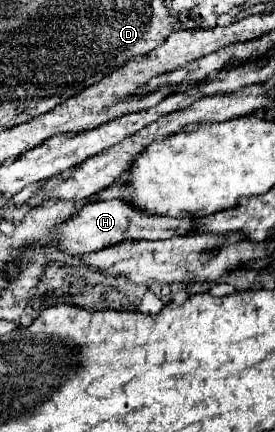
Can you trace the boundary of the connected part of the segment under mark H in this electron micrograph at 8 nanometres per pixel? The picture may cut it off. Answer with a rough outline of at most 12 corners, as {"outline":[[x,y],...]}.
{"outline":[[121,199],[87,203],[53,239],[85,255],[125,239],[185,235],[191,219],[149,217]]}

